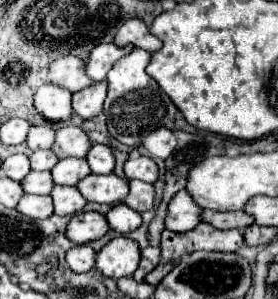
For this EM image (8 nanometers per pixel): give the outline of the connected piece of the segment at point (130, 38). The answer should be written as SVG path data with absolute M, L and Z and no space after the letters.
M128 19L116 33L116 39L114 43L118 47L126 47L126 45L134 45L138 49L144 49L144 51L158 51L162 47L162 41L156 39L150 29L144 25L144 21L140 19Z

